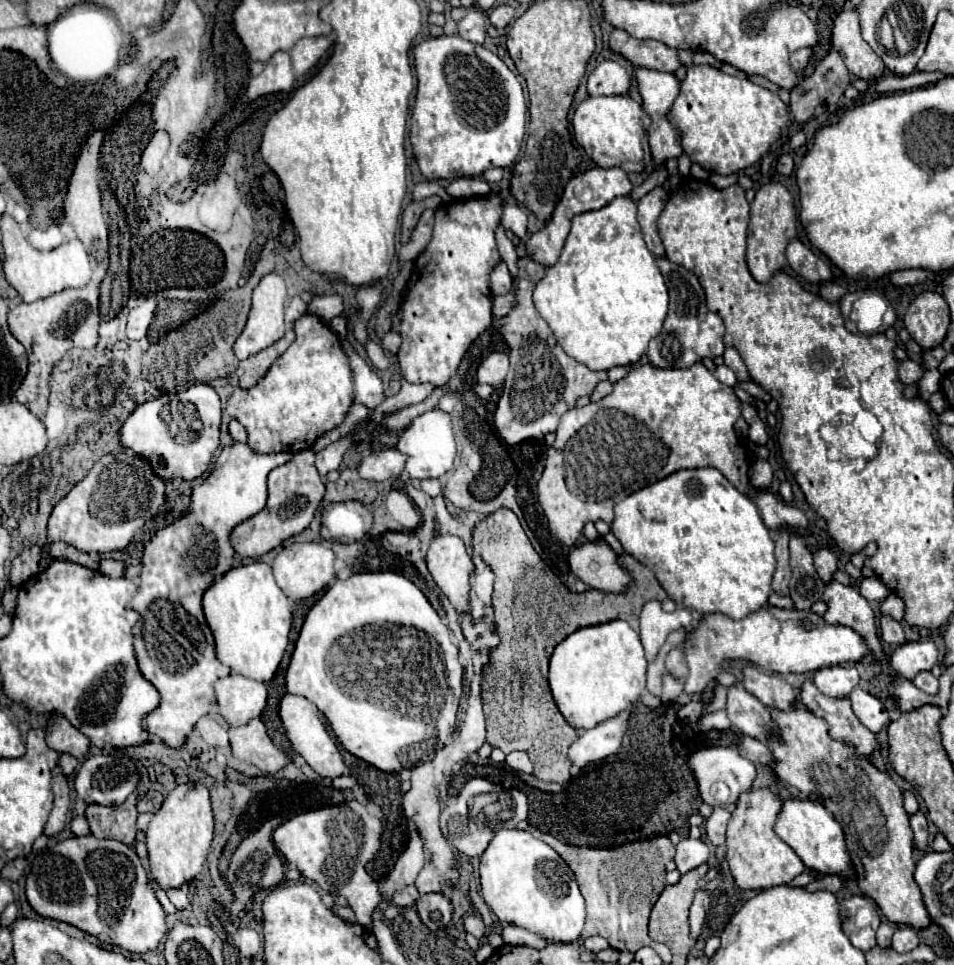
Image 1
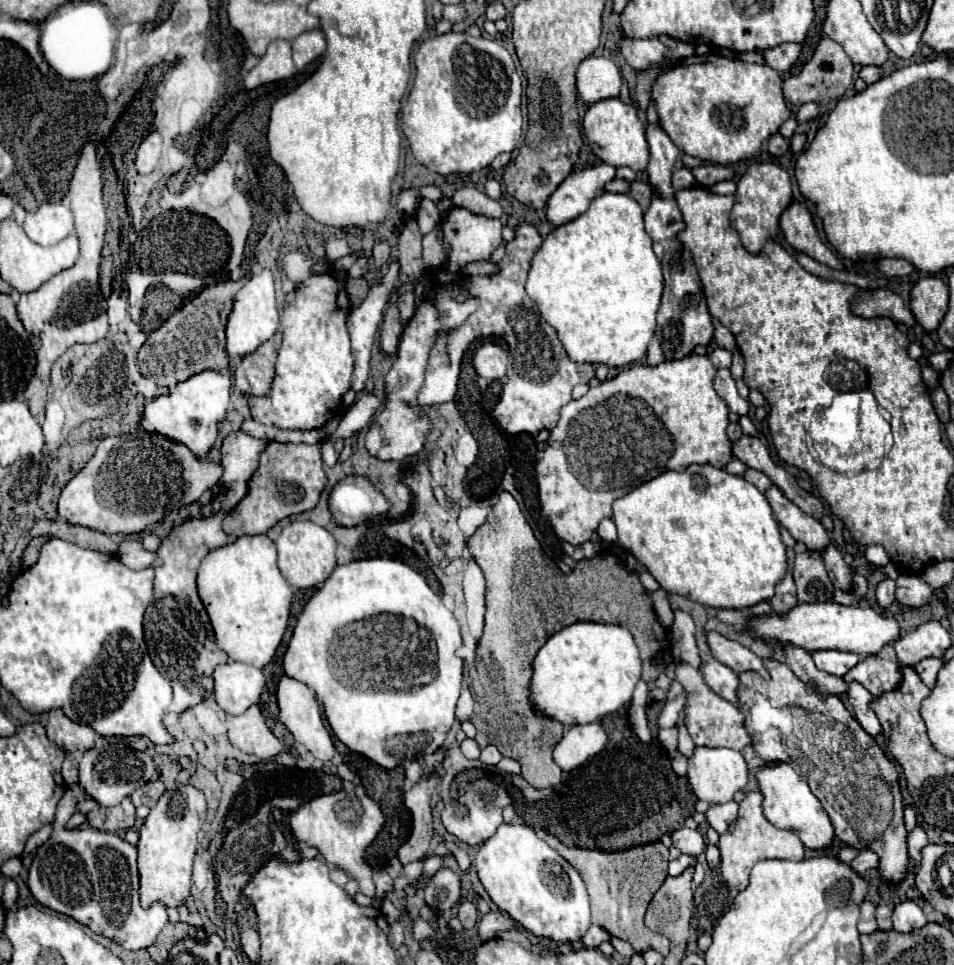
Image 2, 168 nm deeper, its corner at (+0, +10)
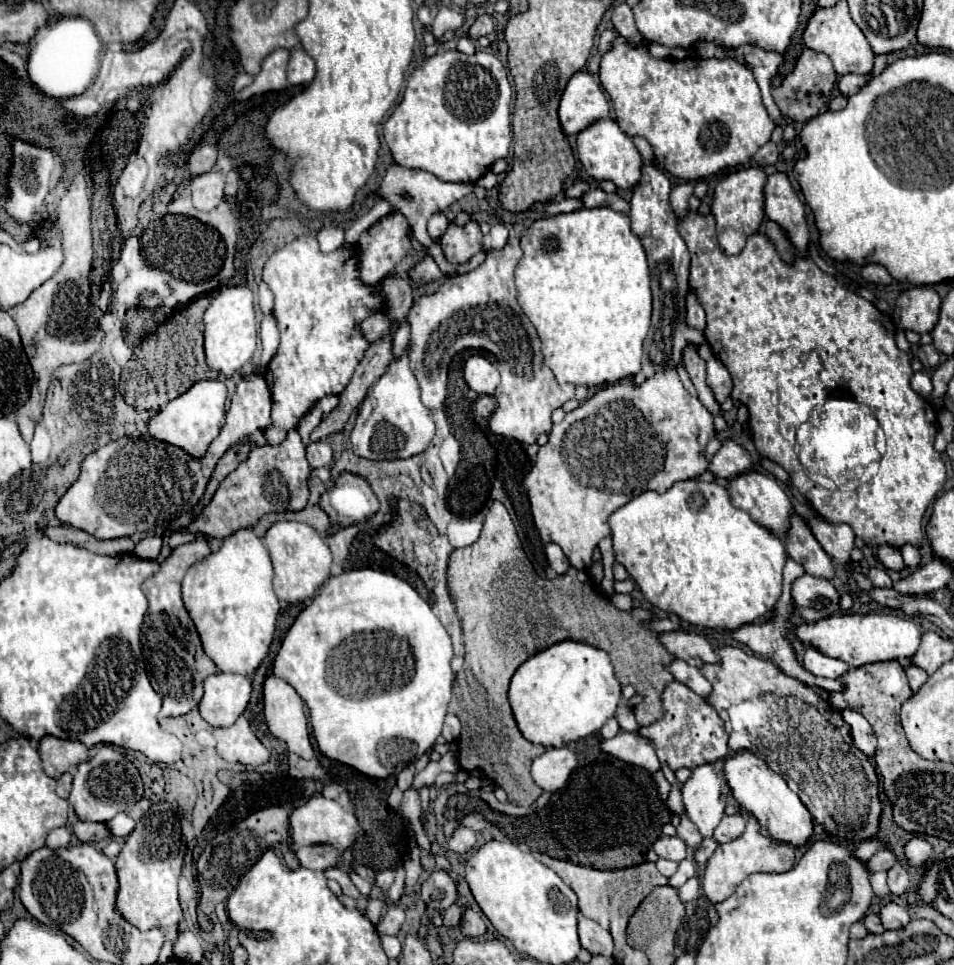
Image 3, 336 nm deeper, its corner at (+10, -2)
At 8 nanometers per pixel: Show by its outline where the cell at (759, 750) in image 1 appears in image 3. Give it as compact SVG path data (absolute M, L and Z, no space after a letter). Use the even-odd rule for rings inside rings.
M679 681L669 683L663 691L663 709L665 709L663 719L649 727L641 727L639 735L651 739L657 745L659 761L667 761L673 771L679 767L691 769L695 765L713 763L729 753L727 745L729 737L723 729L721 717L703 697L693 693L689 687L685 687Z

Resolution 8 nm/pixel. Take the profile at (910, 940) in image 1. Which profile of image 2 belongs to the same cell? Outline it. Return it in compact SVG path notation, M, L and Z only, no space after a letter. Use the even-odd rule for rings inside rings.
M901 901L893 909L893 929L899 933L909 933L921 929L927 923L925 913L915 901Z

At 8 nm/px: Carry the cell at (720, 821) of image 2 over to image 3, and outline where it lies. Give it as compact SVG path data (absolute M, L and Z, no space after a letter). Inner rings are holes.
M737 813L737 815L723 815L721 823L713 831L713 839L717 843L727 843L727 841L739 837L745 831L745 825L747 825L747 821L745 821L745 817L741 813Z

